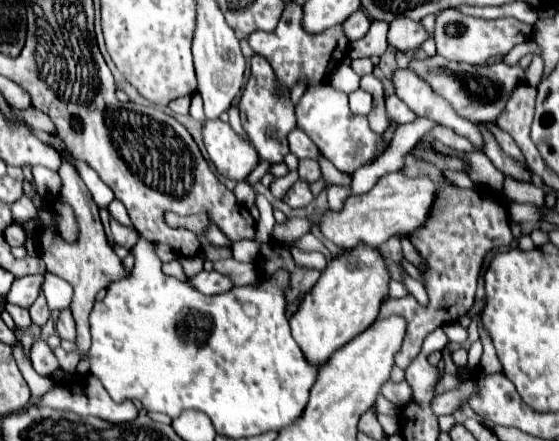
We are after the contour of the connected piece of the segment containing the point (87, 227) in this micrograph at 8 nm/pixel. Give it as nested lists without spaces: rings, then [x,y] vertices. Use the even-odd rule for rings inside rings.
[[[62,153],[62,165],[58,169],[58,175],[62,179],[62,187],[60,187],[60,193],[58,193],[58,199],[52,199],[46,207],[46,211],[52,215],[52,225],[48,227],[42,227],[38,231],[38,243],[40,243],[40,259],[46,263],[46,269],[62,279],[66,279],[72,287],[74,287],[74,297],[72,297],[72,305],[70,305],[70,311],[74,315],[74,321],[78,325],[78,337],[76,337],[76,343],[78,343],[78,351],[76,353],[66,353],[66,351],[54,351],[58,361],[60,361],[60,367],[64,371],[76,371],[76,365],[82,357],[82,351],[86,351],[90,347],[90,323],[88,323],[88,315],[94,307],[94,299],[96,299],[96,293],[100,289],[106,289],[110,283],[118,281],[120,277],[126,277],[126,271],[122,269],[122,261],[118,259],[118,255],[114,253],[114,249],[108,245],[106,241],[106,235],[104,235],[104,229],[102,229],[102,223],[100,223],[100,217],[98,217],[98,205],[92,201],[92,195],[88,191],[88,187],[84,185],[78,169],[74,167],[74,163],[70,161],[70,157],[66,153]],[[60,203],[66,203],[72,207],[74,211],[74,217],[76,217],[76,223],[78,223],[78,239],[68,243],[62,239],[60,235],[60,229],[58,229],[58,205]]]

